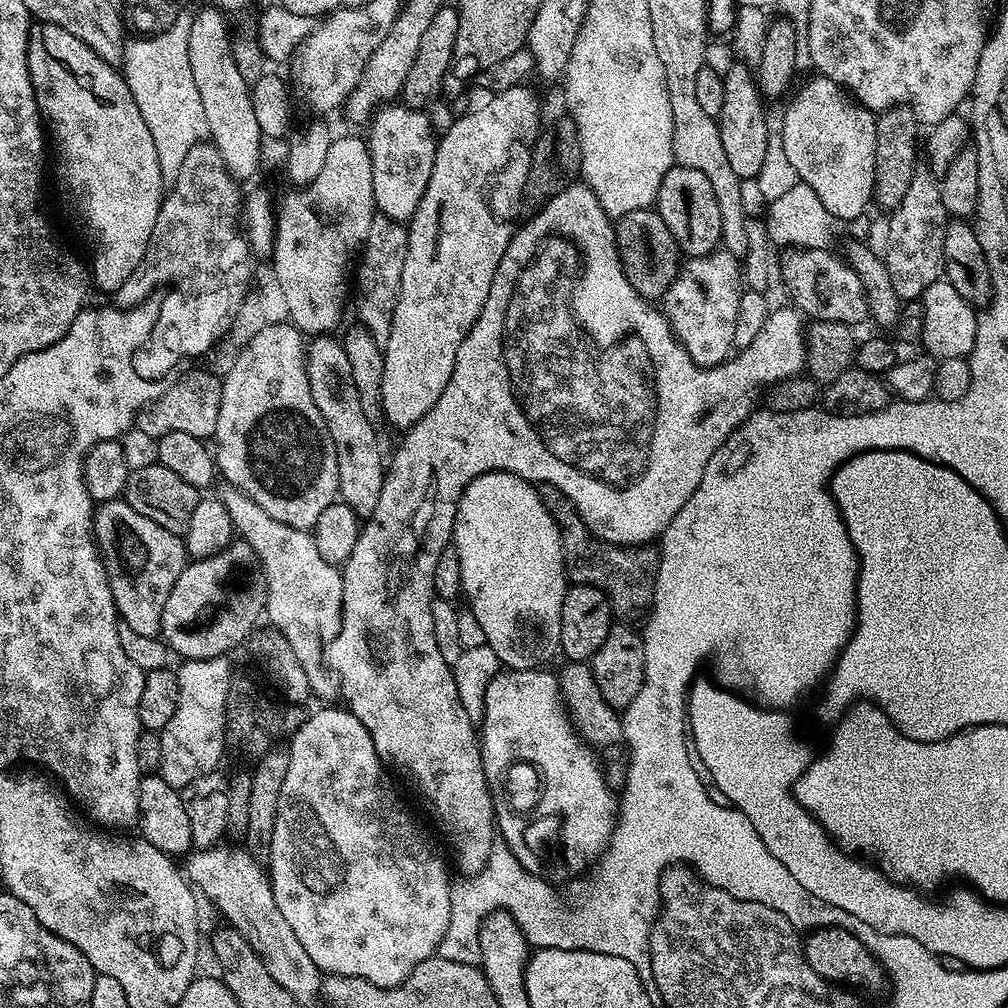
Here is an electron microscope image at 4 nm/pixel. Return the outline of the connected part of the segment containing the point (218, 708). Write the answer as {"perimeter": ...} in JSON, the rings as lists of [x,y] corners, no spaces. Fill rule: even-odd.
{"perimeter":[[[227,655],[205,660],[187,660],[175,669],[178,678],[178,710],[174,718],[166,722],[159,736],[162,752],[158,774],[170,786],[184,790],[195,780],[208,776],[220,764],[220,755],[226,745],[226,717],[228,715],[228,691],[234,679],[234,671],[228,665]]]}

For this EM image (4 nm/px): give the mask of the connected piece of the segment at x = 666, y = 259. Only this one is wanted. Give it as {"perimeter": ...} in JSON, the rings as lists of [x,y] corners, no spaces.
{"perimeter":[[[652,208],[634,210],[619,217],[614,227],[620,261],[624,263],[624,273],[626,278],[630,278],[630,286],[634,286],[644,300],[659,301],[682,267],[682,253],[674,234],[670,234],[666,222],[662,222],[659,212]]]}

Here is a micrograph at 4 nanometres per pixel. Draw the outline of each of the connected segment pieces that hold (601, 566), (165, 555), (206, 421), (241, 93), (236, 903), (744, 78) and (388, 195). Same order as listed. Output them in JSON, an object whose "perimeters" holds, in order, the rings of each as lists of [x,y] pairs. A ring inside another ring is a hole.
{"perimeters":[[[[541,484],[538,491],[556,525],[561,530],[566,530],[566,571],[569,581],[572,584],[589,584],[602,590],[602,594],[606,594],[606,598],[612,603],[612,614],[617,621],[629,626],[647,621],[658,578],[659,547],[606,544],[588,529],[586,522],[582,522],[578,510],[570,502],[570,498],[562,494],[562,490],[549,484]]],[[[123,498],[95,505],[94,539],[110,582],[117,617],[135,633],[159,637],[166,598],[170,598],[178,574],[182,574],[184,565],[190,560],[185,541],[158,526],[158,522],[150,522],[146,514],[138,514],[138,510],[131,508]]],[[[192,372],[172,384],[160,397],[140,409],[135,427],[154,437],[181,432],[194,434],[194,438],[207,441],[215,437],[218,426],[218,410],[222,406],[222,380],[212,372]]],[[[205,6],[193,15],[190,26],[188,49],[190,50],[190,74],[194,74],[194,82],[198,85],[198,95],[202,98],[202,106],[206,109],[206,126],[211,143],[222,154],[222,162],[226,162],[226,170],[244,182],[247,176],[256,172],[260,164],[260,132],[253,89],[242,78],[242,73],[234,63],[232,46],[234,36],[228,33],[225,13],[219,8]]],[[[221,842],[201,847],[187,857],[186,876],[198,889],[199,895],[215,905],[215,910],[224,916],[231,927],[238,929],[242,938],[250,942],[250,946],[262,958],[266,970],[270,970],[270,978],[282,986],[282,990],[290,990],[294,998],[302,1006],[308,1006],[322,996],[322,973],[314,966],[314,958],[306,954],[302,942],[294,935],[292,927],[286,923],[282,910],[278,910],[278,902],[274,902],[272,882],[262,867],[261,861],[248,851],[247,847],[235,848],[232,844]]],[[[736,62],[729,72],[723,73],[726,99],[722,102],[722,110],[718,117],[720,133],[722,134],[722,147],[726,149],[726,159],[730,161],[730,167],[734,174],[742,182],[755,181],[756,175],[765,161],[767,144],[767,124],[770,121],[769,114],[764,113],[765,97],[758,89],[757,79],[748,73],[749,65],[744,62]]],[[[388,102],[371,117],[372,129],[366,132],[372,173],[374,174],[374,202],[377,213],[392,222],[407,222],[416,212],[418,202],[430,182],[438,132],[432,129],[427,111],[409,108],[400,102]]]]}

